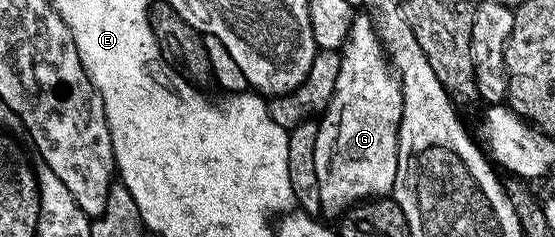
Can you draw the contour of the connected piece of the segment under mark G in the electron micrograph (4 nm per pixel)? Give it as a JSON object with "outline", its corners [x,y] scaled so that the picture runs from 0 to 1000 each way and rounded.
{"outline":[[[638,72],[629,105],[629,156],[613,215],[609,333],[593,443],[575,498],[568,574],[568,743],[575,759],[575,844],[584,899],[614,911],[629,886],[667,840],[699,823],[712,776],[715,722],[715,595],[719,523],[726,489],[726,388],[723,338],[715,325],[686,190],[686,156],[672,114],[670,72]]]}

